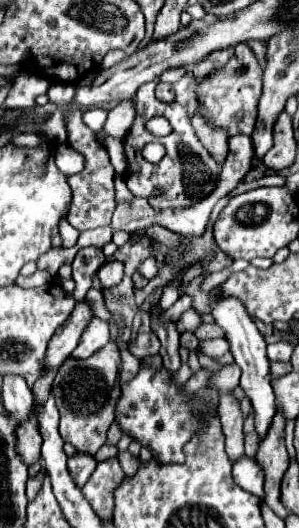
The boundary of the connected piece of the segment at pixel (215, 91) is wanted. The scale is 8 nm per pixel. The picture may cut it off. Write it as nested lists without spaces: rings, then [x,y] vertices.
[[[243,43],[235,45],[235,53],[227,61],[225,67],[213,71],[203,81],[195,81],[195,99],[197,99],[201,117],[205,117],[211,125],[225,129],[229,137],[251,135],[257,123],[257,103],[261,97],[261,75],[263,75],[263,69],[257,63],[253,51]]]

